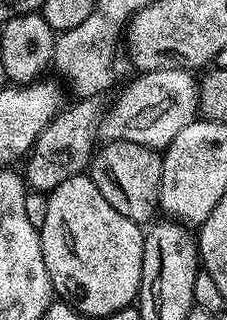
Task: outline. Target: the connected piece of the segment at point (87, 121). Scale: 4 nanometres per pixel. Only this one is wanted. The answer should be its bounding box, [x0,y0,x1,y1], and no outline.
[23,94,111,194]

